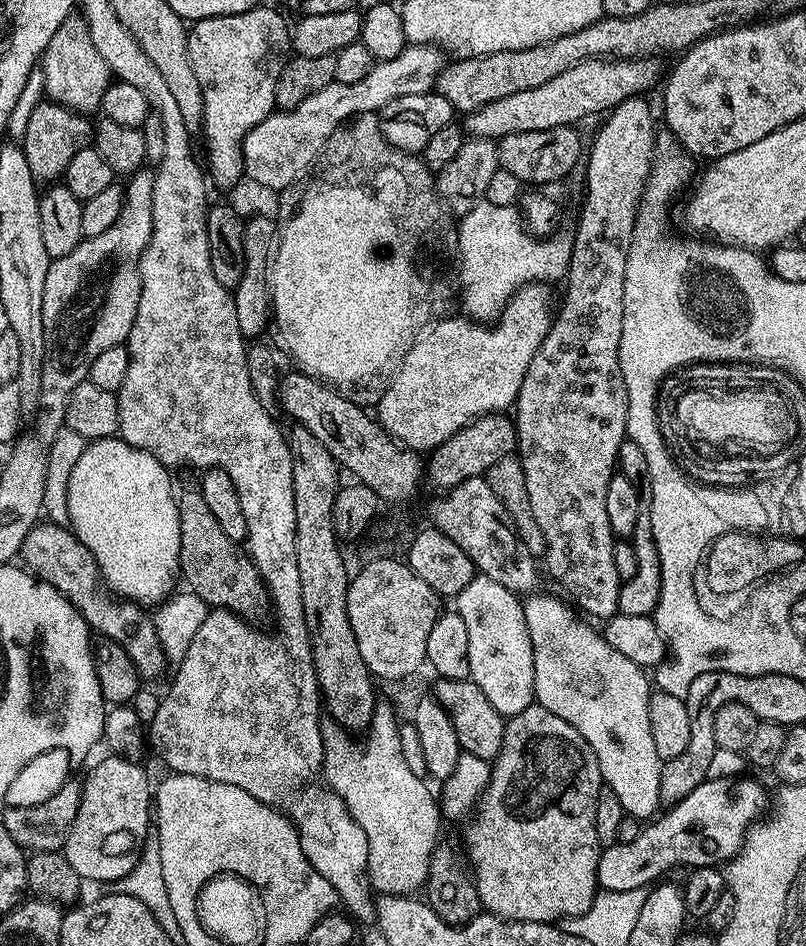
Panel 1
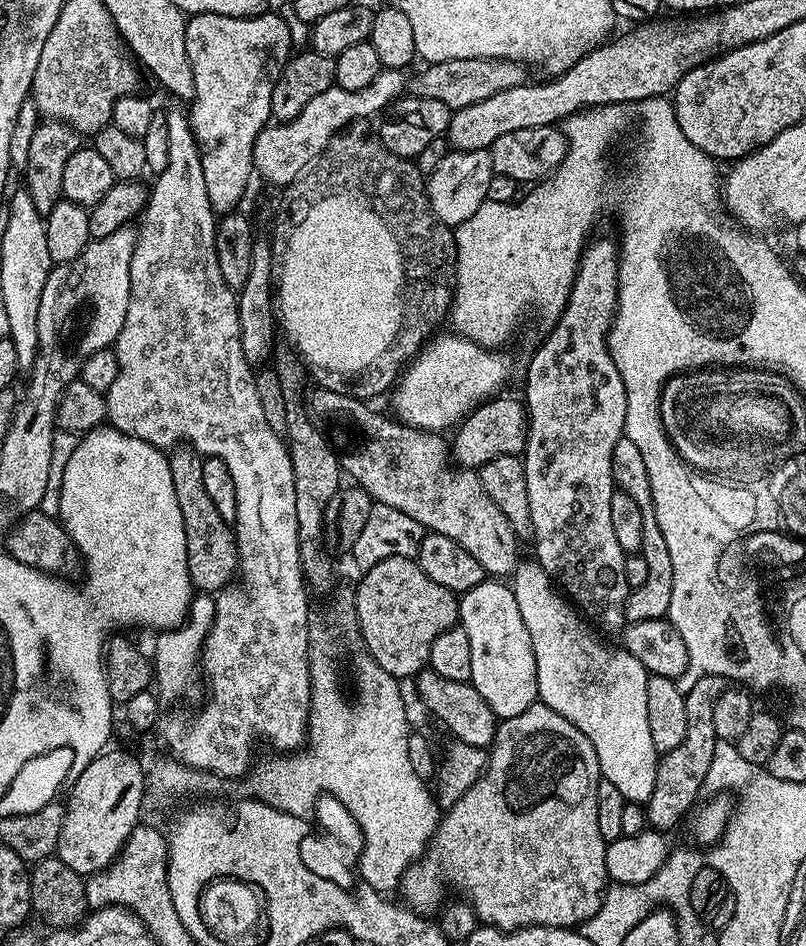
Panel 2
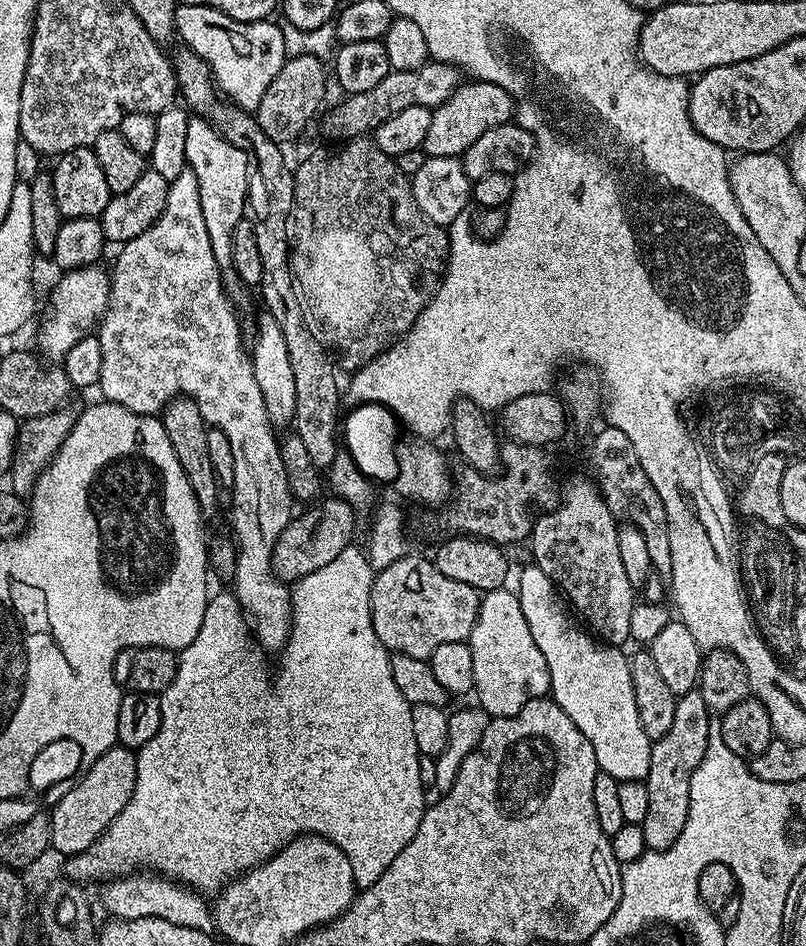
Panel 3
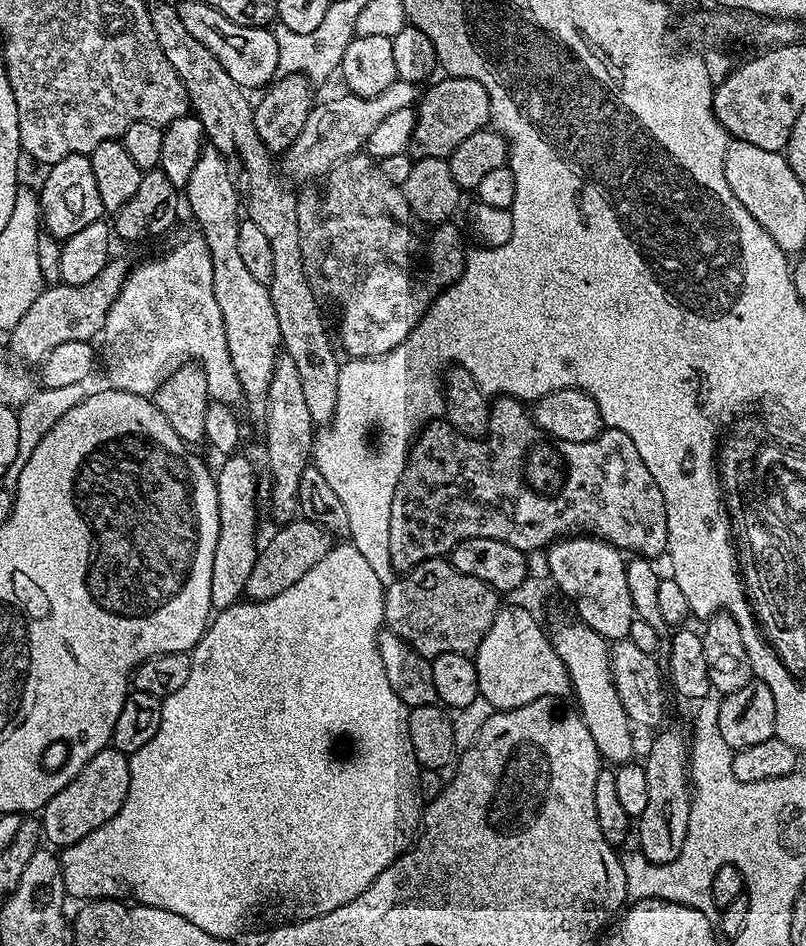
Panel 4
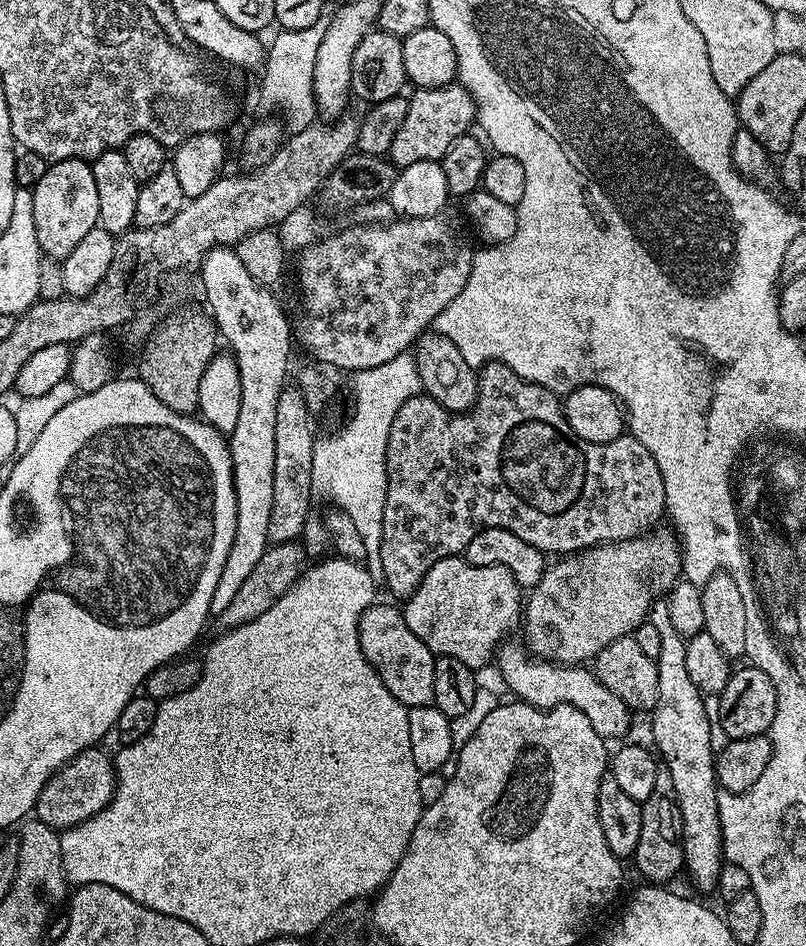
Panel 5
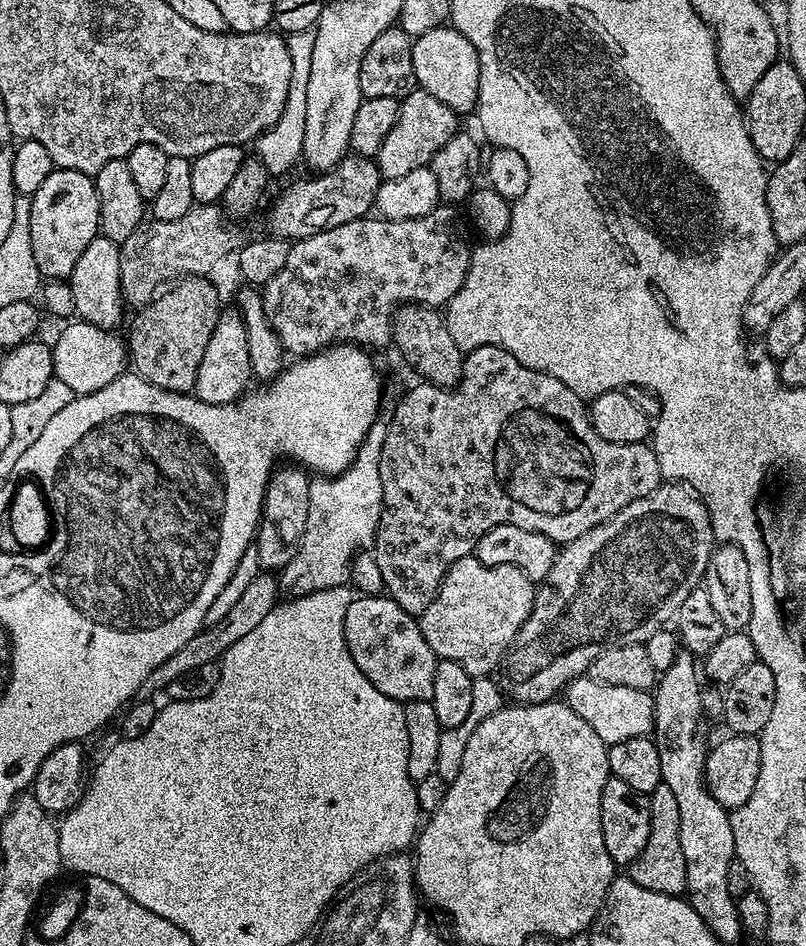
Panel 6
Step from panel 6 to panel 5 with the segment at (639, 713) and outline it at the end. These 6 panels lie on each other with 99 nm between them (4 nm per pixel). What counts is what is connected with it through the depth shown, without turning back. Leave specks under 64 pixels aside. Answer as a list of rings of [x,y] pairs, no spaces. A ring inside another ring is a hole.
[[[538,659],[530,666],[530,699],[527,704],[536,708],[553,708],[556,705],[574,706],[590,719],[594,730],[605,740],[622,737],[630,728],[632,710],[616,694],[598,682],[595,673],[583,665],[556,665],[551,661]]]

